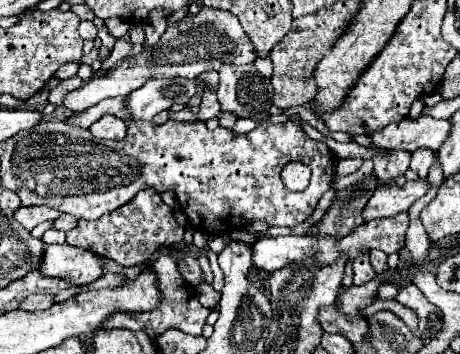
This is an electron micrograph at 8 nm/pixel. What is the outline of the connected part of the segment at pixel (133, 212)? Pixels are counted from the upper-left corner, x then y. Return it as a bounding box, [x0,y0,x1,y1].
[66,188,184,266]

